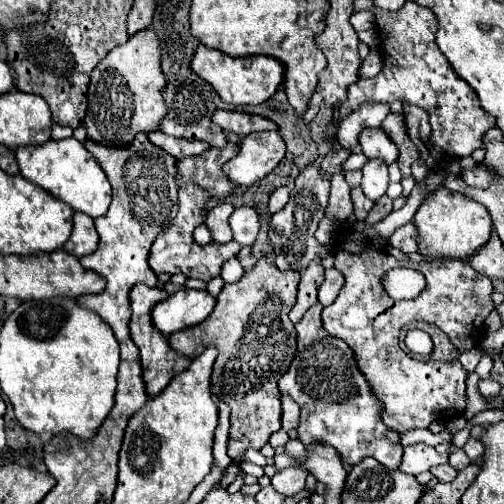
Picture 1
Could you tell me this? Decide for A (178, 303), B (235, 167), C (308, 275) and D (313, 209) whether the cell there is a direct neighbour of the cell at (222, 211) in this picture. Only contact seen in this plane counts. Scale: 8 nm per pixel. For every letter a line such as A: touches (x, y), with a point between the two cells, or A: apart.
A: apart
B: apart
C: apart
D: apart

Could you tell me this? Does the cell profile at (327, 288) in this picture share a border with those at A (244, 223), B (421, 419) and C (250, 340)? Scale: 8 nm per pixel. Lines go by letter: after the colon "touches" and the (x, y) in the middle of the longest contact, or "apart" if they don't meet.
A: apart
B: touches (341, 286)
C: apart

